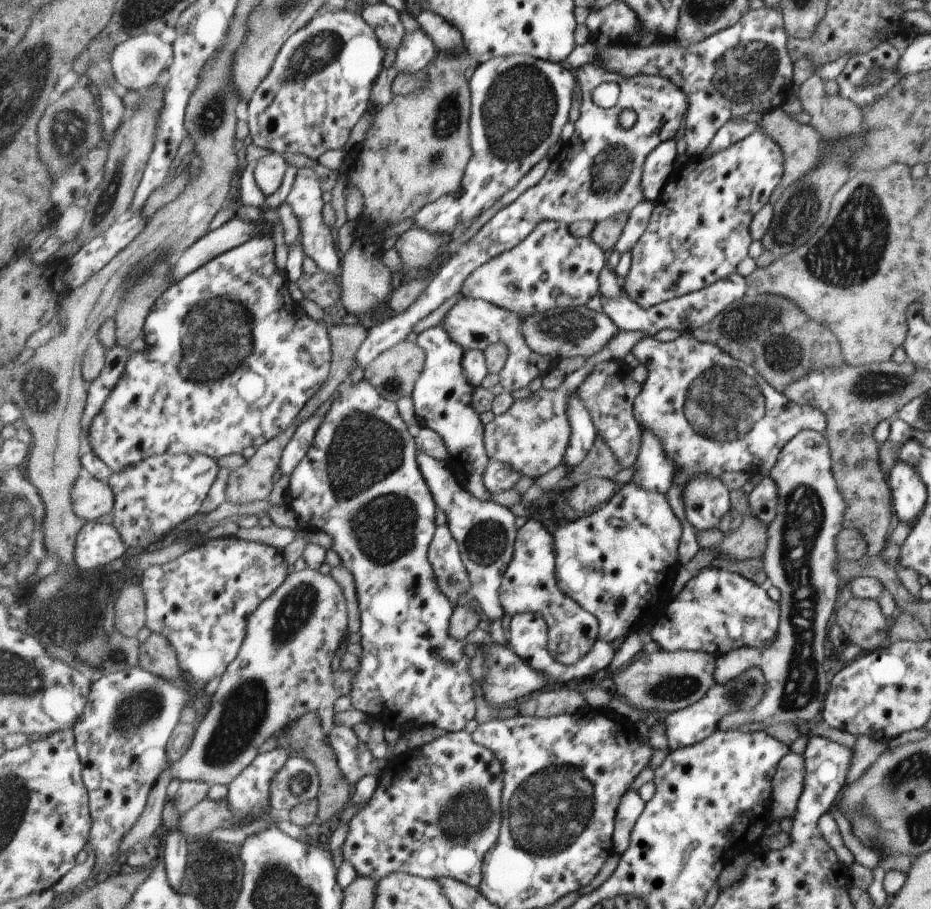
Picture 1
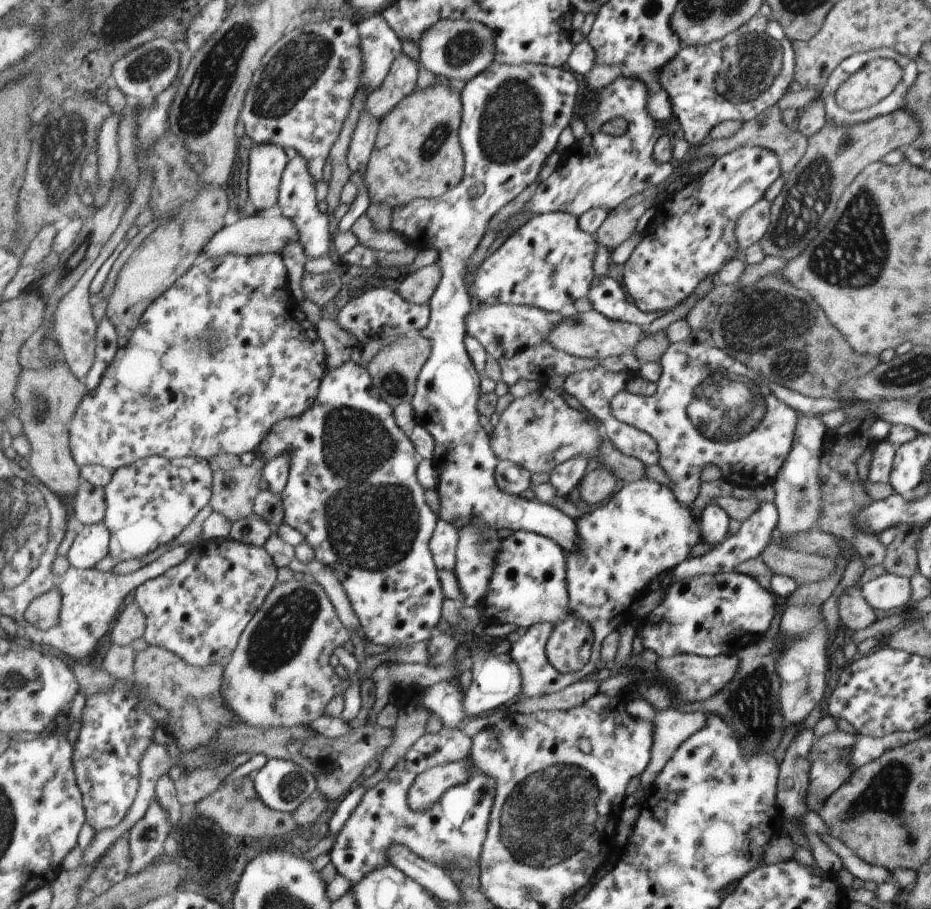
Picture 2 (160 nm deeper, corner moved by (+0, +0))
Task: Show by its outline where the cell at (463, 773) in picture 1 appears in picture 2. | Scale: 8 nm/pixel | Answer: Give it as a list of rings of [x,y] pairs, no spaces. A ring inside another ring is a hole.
[[[443,726],[435,734],[427,733],[423,735],[411,747],[411,750],[397,762],[397,766],[388,772],[387,778],[371,787],[361,801],[361,804],[353,811],[351,818],[345,823],[345,828],[336,838],[334,846],[329,851],[331,862],[338,874],[346,876],[355,884],[362,881],[369,873],[376,868],[389,865],[386,852],[395,844],[404,844],[410,848],[417,856],[435,863],[437,866],[449,867],[470,867],[480,860],[483,852],[483,845],[487,838],[490,827],[490,814],[494,806],[496,797],[495,779],[475,770],[468,783],[450,788],[441,800],[433,805],[428,811],[415,811],[410,807],[410,790],[418,776],[432,768],[444,765],[445,763],[459,762],[463,759],[470,759],[473,747],[473,740],[469,738],[463,729],[449,728]]]

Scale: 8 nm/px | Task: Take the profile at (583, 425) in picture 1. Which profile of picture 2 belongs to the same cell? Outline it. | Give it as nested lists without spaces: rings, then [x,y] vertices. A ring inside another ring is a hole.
[[[575,457],[555,467],[549,481],[559,496],[567,498],[573,490],[579,488],[580,482],[587,472],[587,457]]]

